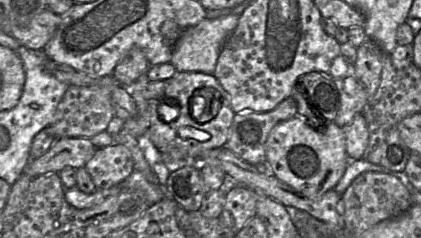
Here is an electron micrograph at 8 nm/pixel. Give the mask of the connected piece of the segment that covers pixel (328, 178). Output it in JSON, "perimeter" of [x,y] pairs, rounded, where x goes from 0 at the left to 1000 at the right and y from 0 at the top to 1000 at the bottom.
{"perimeter":[[[703,483],[656,521],[632,592],[632,672],[653,744],[732,832],[753,832],[791,794],[829,689],[812,538],[793,508],[774,517],[765,546],[739,525],[765,525],[762,513]]]}

